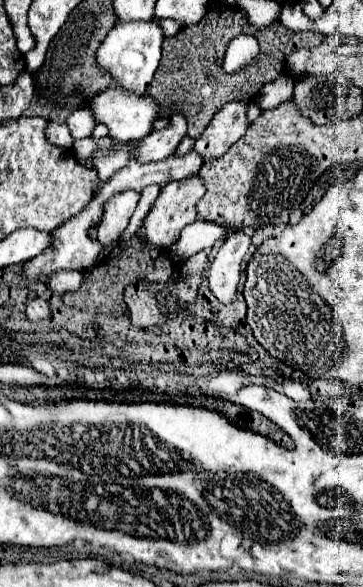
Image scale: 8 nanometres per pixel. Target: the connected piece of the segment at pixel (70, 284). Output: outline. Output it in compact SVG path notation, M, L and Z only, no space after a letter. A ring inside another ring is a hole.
M60 271L50 279L50 287L56 295L64 295L68 291L78 289L78 285L82 285L84 279L86 277L82 271Z

